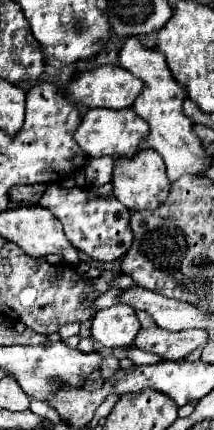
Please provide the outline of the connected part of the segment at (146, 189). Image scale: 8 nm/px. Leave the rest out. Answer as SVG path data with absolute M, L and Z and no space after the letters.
M143 149L137 157L133 159L119 159L115 161L115 171L113 171L113 189L115 197L131 211L143 211L143 209L155 209L167 201L167 191L171 189L171 181L167 179L165 173L165 163L159 157L159 153L151 149Z

